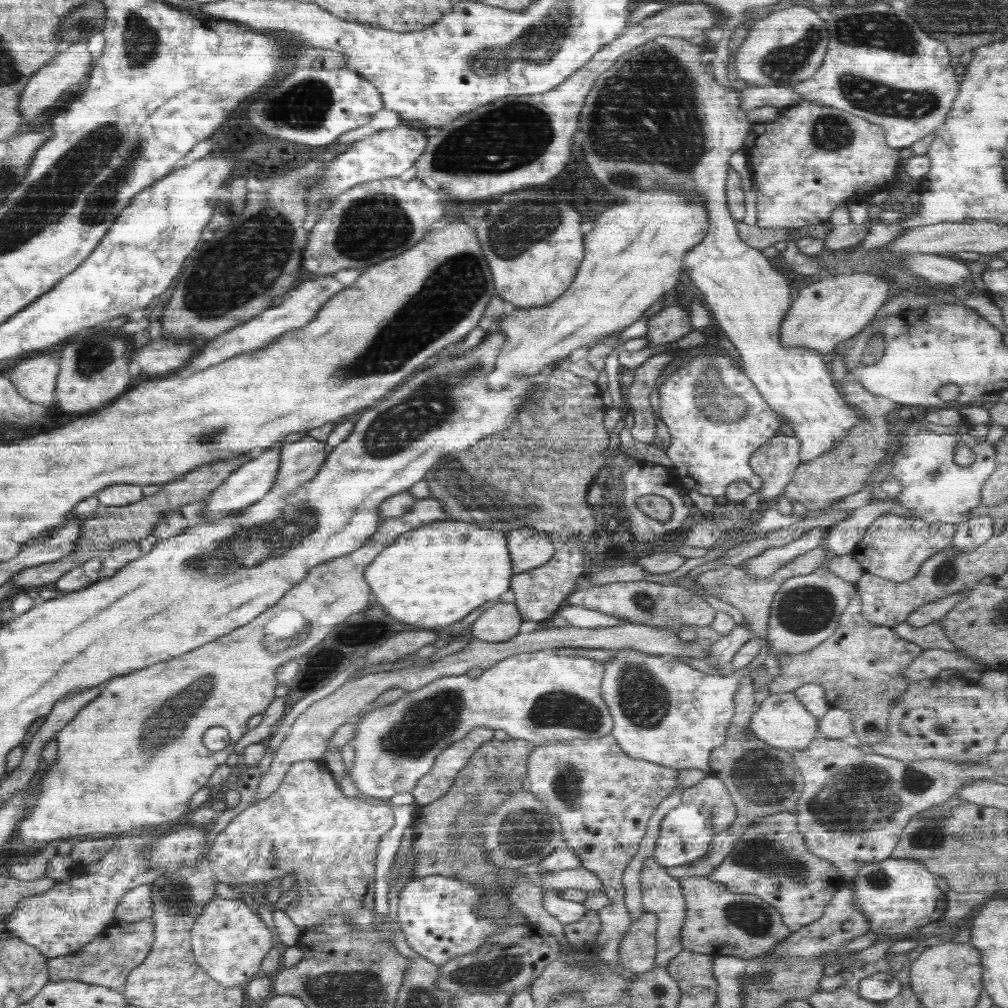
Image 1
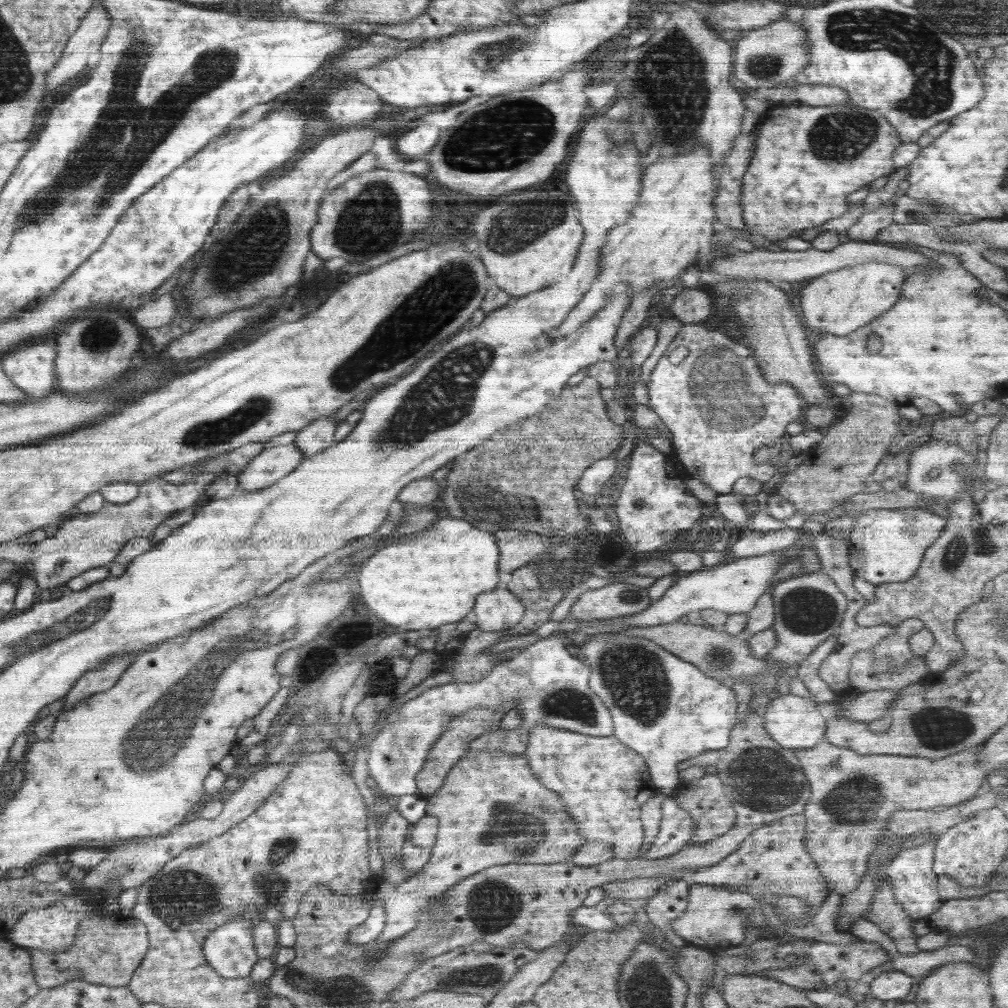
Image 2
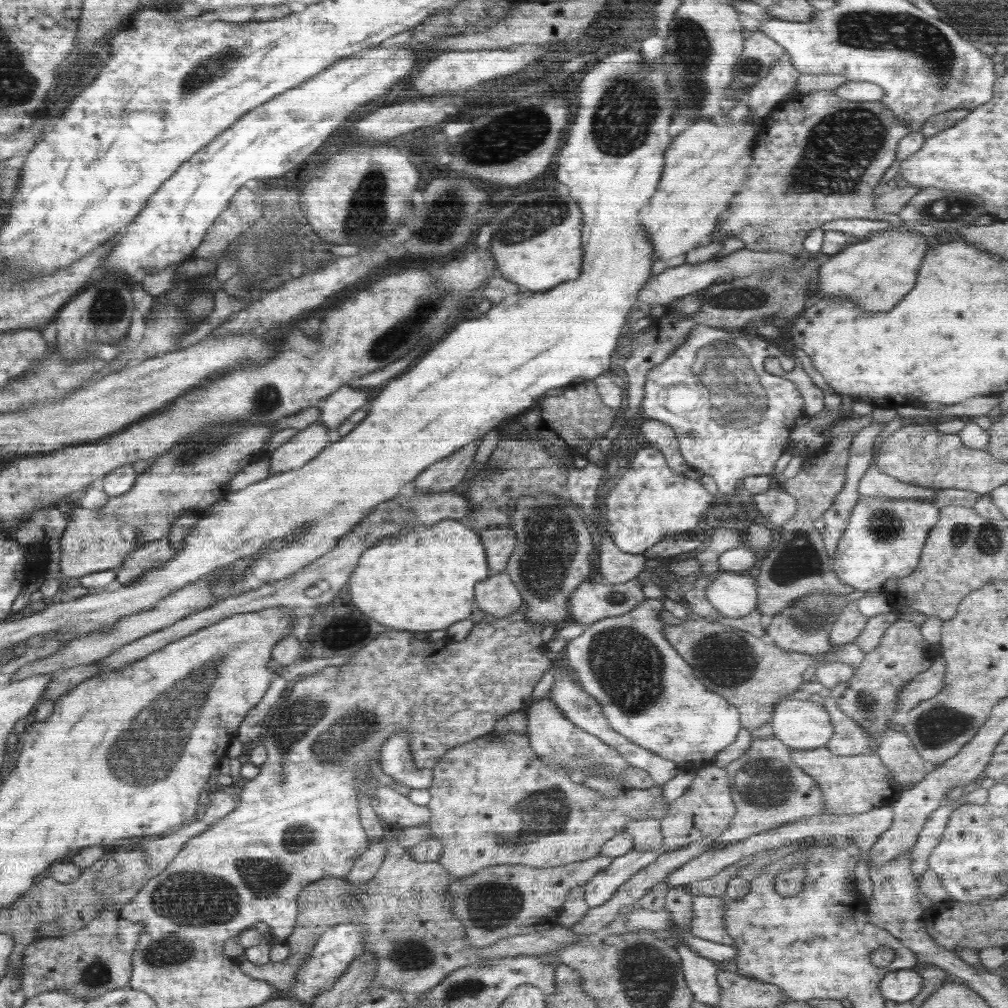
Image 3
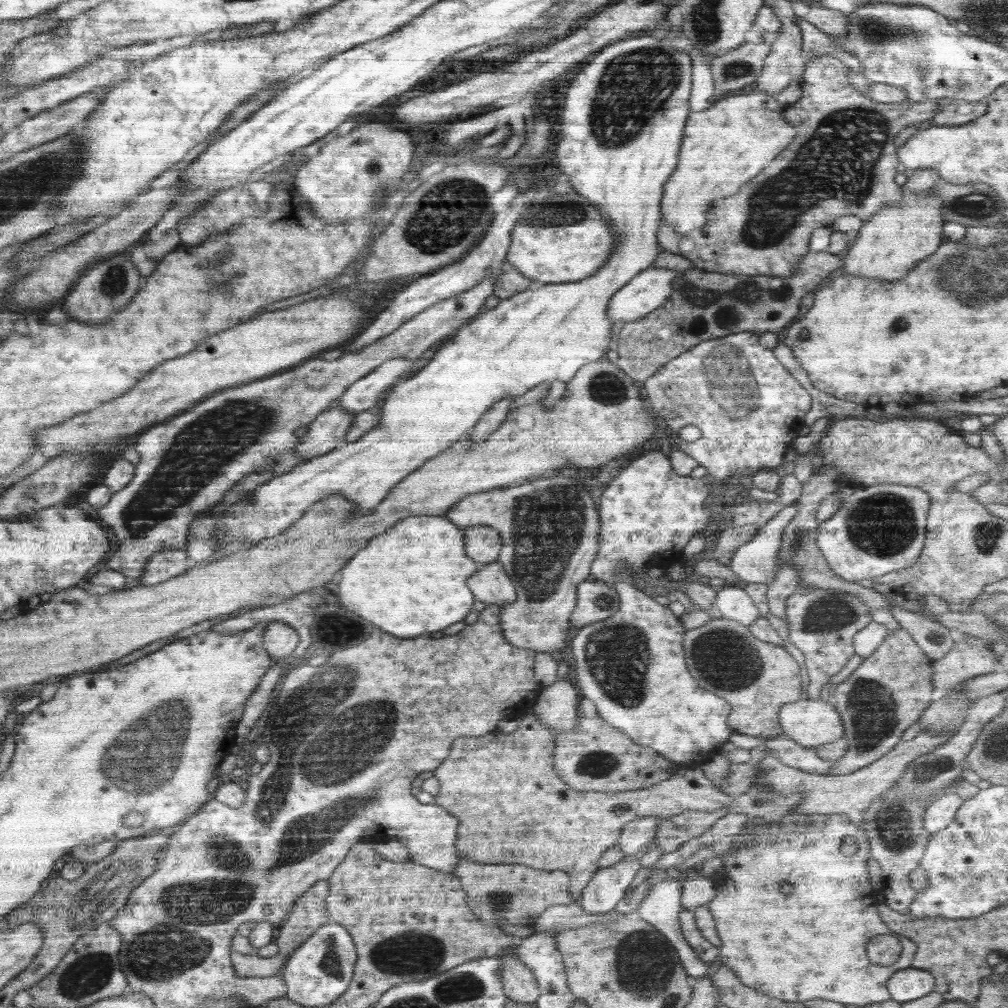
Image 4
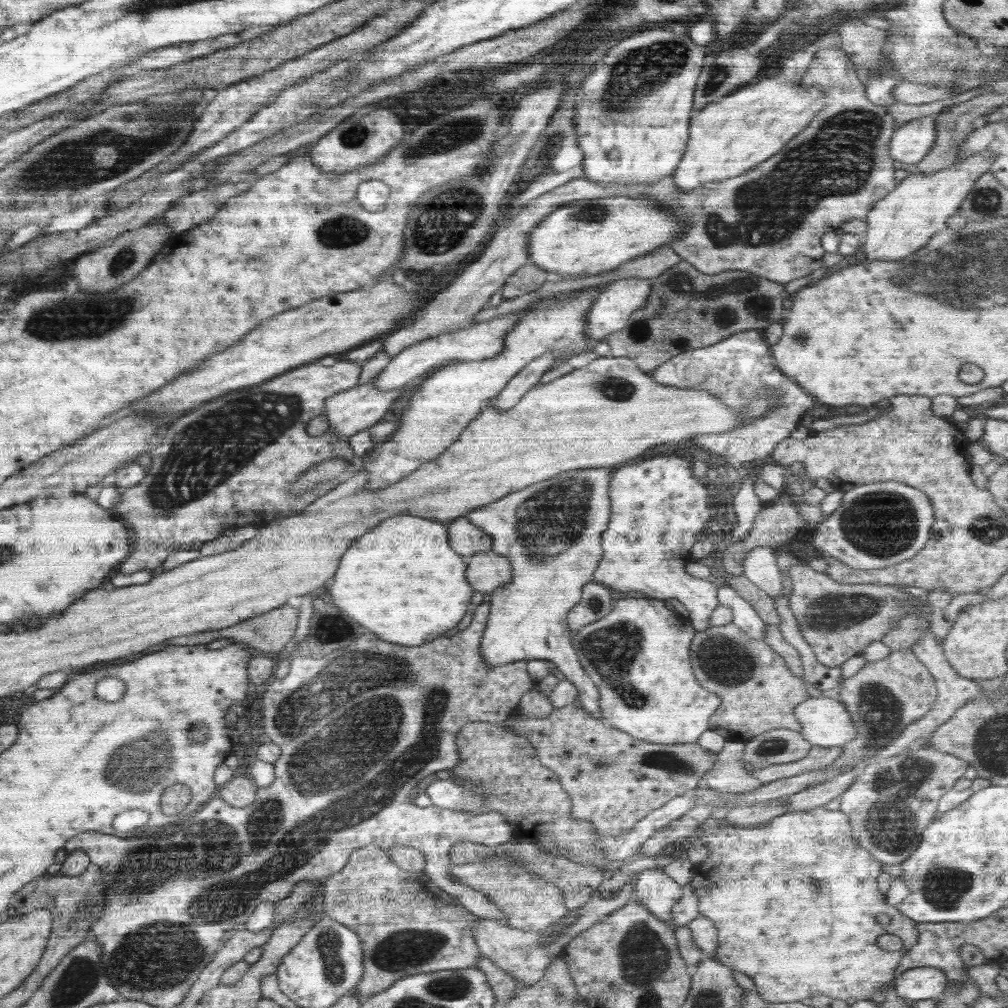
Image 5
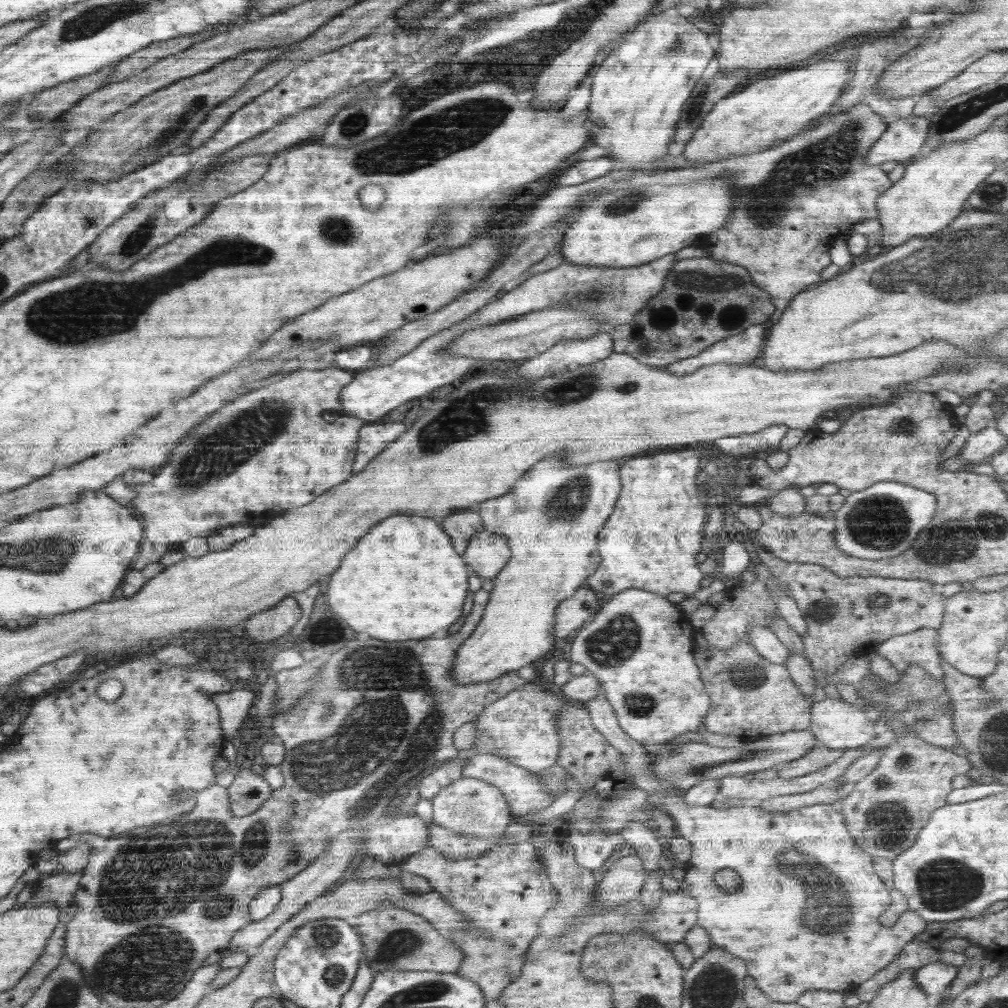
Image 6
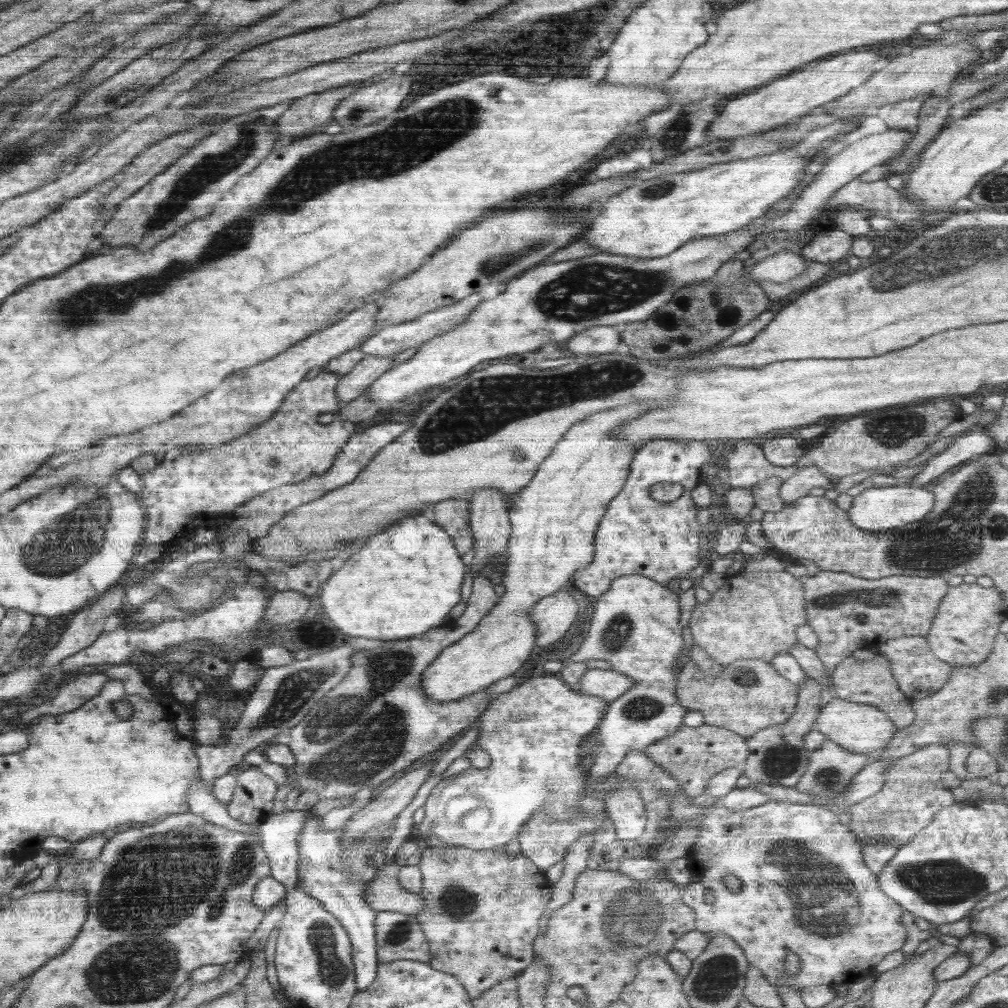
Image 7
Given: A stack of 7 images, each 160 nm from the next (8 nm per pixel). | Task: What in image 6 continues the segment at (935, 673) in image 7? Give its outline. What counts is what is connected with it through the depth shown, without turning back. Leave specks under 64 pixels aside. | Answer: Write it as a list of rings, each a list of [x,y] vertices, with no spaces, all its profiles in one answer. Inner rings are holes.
[[[920,628],[915,632],[900,634],[881,642],[875,652],[887,658],[902,674],[910,665],[926,669],[935,679],[943,682],[939,649],[935,647],[936,629]]]

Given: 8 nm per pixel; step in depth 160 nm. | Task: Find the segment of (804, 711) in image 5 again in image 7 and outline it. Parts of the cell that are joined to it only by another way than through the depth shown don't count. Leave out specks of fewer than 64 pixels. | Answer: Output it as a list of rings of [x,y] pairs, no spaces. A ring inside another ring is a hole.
[[[835,696],[834,699],[820,709],[814,724],[811,726],[811,730],[825,734],[828,740],[835,742],[844,750],[856,753],[880,751],[898,732],[894,723],[890,722],[888,715],[878,706],[848,702]]]

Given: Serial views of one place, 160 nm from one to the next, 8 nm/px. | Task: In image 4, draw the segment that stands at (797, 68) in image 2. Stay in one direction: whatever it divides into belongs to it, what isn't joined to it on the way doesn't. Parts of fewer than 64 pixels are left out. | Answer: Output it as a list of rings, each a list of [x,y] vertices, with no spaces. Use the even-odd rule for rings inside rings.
[[[770,40],[761,44],[745,43],[738,49],[710,59],[714,94],[721,96],[725,92],[740,90],[755,83],[771,49]]]

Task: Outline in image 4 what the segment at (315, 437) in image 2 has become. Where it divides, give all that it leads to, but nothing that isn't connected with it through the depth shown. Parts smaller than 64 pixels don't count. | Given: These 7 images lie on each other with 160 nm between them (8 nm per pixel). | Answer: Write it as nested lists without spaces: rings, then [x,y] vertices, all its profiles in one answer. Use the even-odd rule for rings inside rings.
[[[395,358],[378,366],[370,374],[356,381],[342,397],[339,398],[339,406],[344,410],[361,413],[362,411],[377,406],[384,392],[398,385],[404,376],[412,370],[414,360],[407,358]]]

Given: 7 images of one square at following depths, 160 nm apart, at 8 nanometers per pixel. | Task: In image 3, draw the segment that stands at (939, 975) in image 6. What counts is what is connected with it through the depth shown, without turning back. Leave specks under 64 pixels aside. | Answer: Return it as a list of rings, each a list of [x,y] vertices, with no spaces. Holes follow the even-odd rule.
[[[913,968],[888,972],[880,982],[880,993],[884,999],[897,1003],[912,1001],[924,985],[922,975]]]

